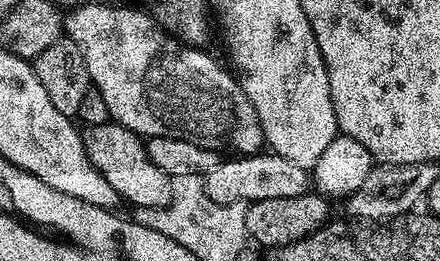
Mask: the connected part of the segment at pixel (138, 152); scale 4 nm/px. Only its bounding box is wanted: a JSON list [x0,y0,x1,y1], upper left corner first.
[83,120,170,210]

